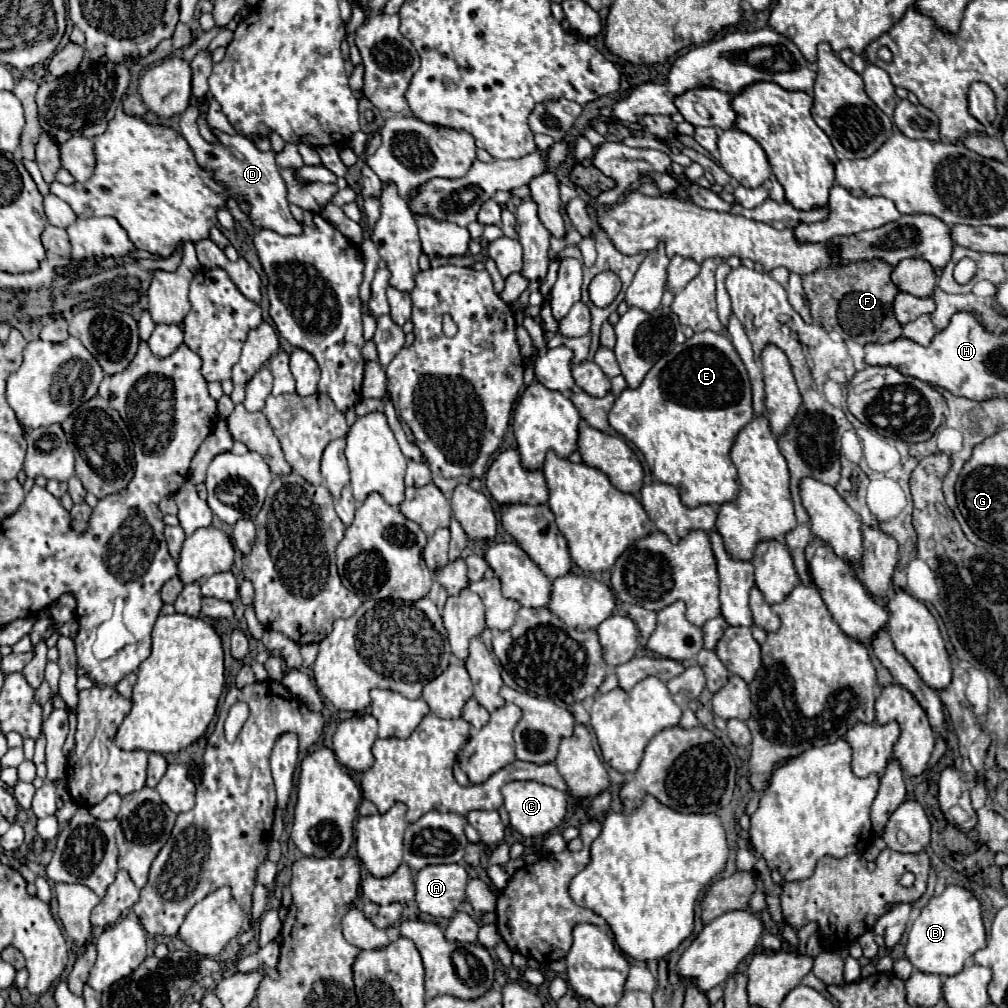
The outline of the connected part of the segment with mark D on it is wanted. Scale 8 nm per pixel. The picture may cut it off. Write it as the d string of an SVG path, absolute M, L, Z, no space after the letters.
M188 107L182 115L180 115L180 133L182 137L188 141L190 149L194 151L198 163L202 167L212 169L214 179L224 185L232 195L236 195L238 199L244 199L250 203L250 221L258 227L266 227L272 229L280 235L296 235L302 231L302 225L298 221L294 221L290 209L288 209L288 199L286 199L286 185L278 173L278 165L274 161L275 153L271 151L258 151L250 139L242 137L242 135L226 135L214 129L216 137L220 139L218 143L208 143L202 139L202 135L198 133L198 109L196 107Z

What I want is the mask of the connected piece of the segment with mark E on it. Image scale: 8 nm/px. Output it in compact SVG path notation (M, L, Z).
M714 331L694 333L682 345L674 347L672 353L664 355L648 371L640 387L626 387L614 401L608 421L628 441L632 441L642 453L660 483L678 487L680 499L686 507L698 507L702 503L728 503L738 495L738 475L730 461L730 447L738 431L754 417L750 413L750 383L736 349L726 335Z

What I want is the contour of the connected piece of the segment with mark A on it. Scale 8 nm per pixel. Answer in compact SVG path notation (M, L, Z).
M426 865L414 875L416 903L432 917L452 917L464 901L468 873L462 865Z

